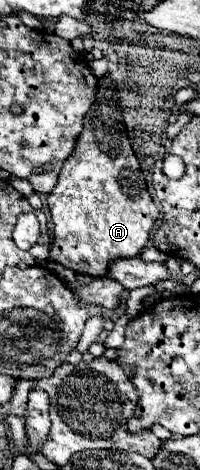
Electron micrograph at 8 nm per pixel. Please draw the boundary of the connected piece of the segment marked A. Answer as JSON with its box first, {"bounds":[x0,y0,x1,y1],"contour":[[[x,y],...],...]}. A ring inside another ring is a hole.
{"bounds":[47,74,159,276],"contour":[[[109,74],[101,76],[93,106],[85,114],[85,124],[83,124],[85,136],[83,132],[79,134],[73,154],[63,162],[57,186],[47,196],[47,204],[53,220],[53,242],[51,242],[49,258],[55,260],[57,264],[63,264],[65,268],[71,268],[75,272],[83,272],[89,276],[105,276],[109,262],[115,258],[139,256],[141,248],[149,240],[149,232],[153,230],[159,218],[159,208],[153,204],[147,192],[145,176],[141,174],[139,160],[135,158],[135,152],[131,148],[127,128],[123,122],[123,108],[119,100],[121,100],[121,90],[117,82]]]}

